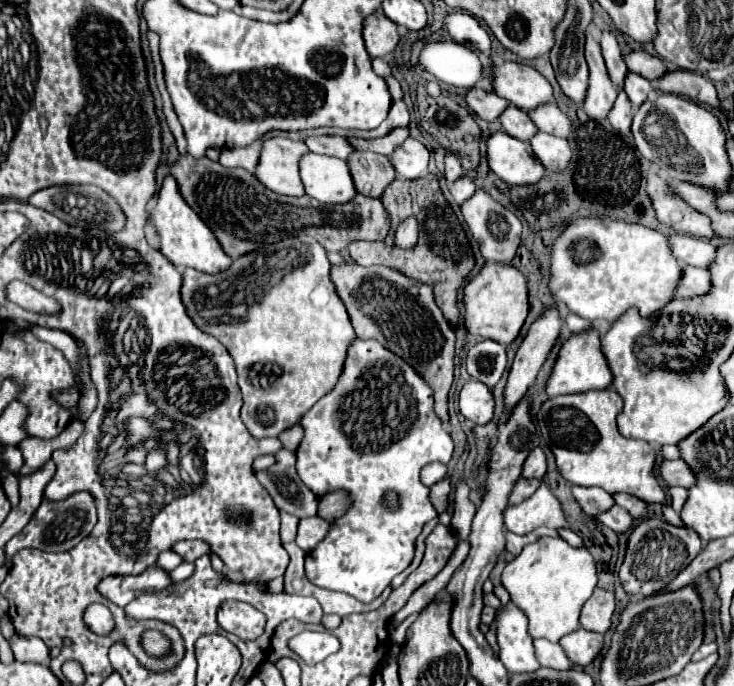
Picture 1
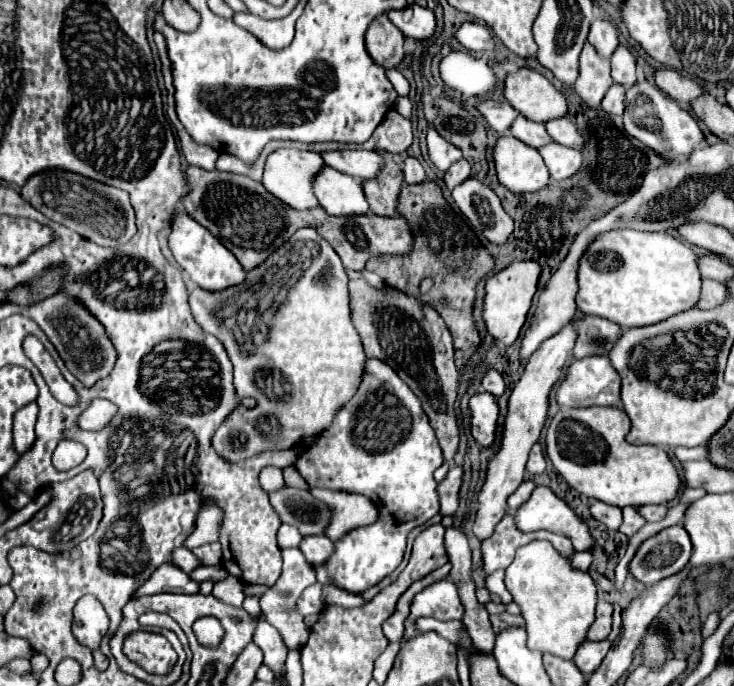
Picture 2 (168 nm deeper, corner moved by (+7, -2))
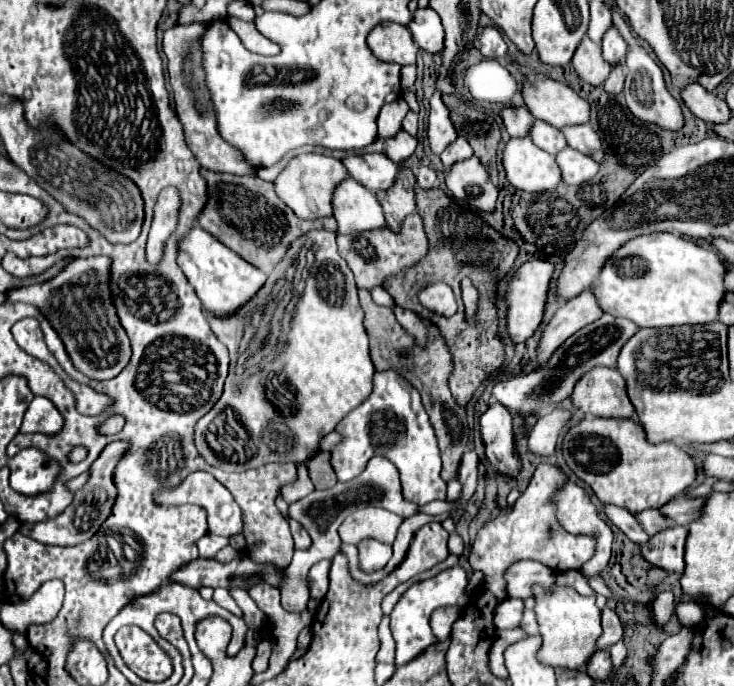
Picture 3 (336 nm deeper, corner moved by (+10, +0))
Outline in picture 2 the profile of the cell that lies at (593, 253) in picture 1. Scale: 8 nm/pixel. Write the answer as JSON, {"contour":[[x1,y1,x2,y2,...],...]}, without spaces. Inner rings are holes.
{"contour":[[618,229,596,237,596,241,584,253,578,269,578,285,580,291,576,295,576,303,582,313,598,315,626,329,632,329,660,323,672,315,696,307,700,299,702,277,698,271,698,253,690,245,684,245,668,233,640,233,630,229]]}

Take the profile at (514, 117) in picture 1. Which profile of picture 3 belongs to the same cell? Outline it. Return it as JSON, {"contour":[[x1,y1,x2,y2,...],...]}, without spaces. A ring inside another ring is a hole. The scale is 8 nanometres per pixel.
{"contour":[[535,121,531,127,529,127,529,139,543,151,551,153,551,155,557,155,557,151,565,149,567,143,565,143,565,137,561,135,561,131,545,121]]}

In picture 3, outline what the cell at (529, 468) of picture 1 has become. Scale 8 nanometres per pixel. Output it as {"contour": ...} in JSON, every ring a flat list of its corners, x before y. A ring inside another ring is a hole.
{"contour":[[555,409,547,415,541,415,527,439,527,447,529,447,529,453,533,455,539,455,543,459,551,457,555,453,555,443,557,443,557,437,563,429,563,425,569,421,569,411,563,411,563,409]]}

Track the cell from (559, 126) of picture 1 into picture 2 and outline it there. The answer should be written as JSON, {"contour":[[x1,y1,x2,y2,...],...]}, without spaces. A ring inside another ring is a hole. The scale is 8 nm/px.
{"contour":[[562,117,562,119,552,119,546,123,546,131,550,133,550,137,566,147,574,147,574,149,584,149,584,137,580,135,576,123,572,123,570,119]]}

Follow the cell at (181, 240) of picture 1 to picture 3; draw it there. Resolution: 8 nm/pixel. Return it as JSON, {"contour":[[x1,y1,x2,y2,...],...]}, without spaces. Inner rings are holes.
{"contour":[[197,225,179,241,177,251,179,251,177,265,181,267,181,271,193,285,203,307,217,317,225,317,225,315,237,311,243,303,247,303,259,291,259,287,267,279,265,273,257,271,251,263,247,263,245,259,235,255,235,251,225,247,211,233,203,231]]}

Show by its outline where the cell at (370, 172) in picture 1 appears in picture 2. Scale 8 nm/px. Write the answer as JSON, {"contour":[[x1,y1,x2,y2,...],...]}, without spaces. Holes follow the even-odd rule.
{"contour":[[388,159,380,175,362,185,372,213,382,217,396,217,402,185,404,185,402,169,392,159]]}

